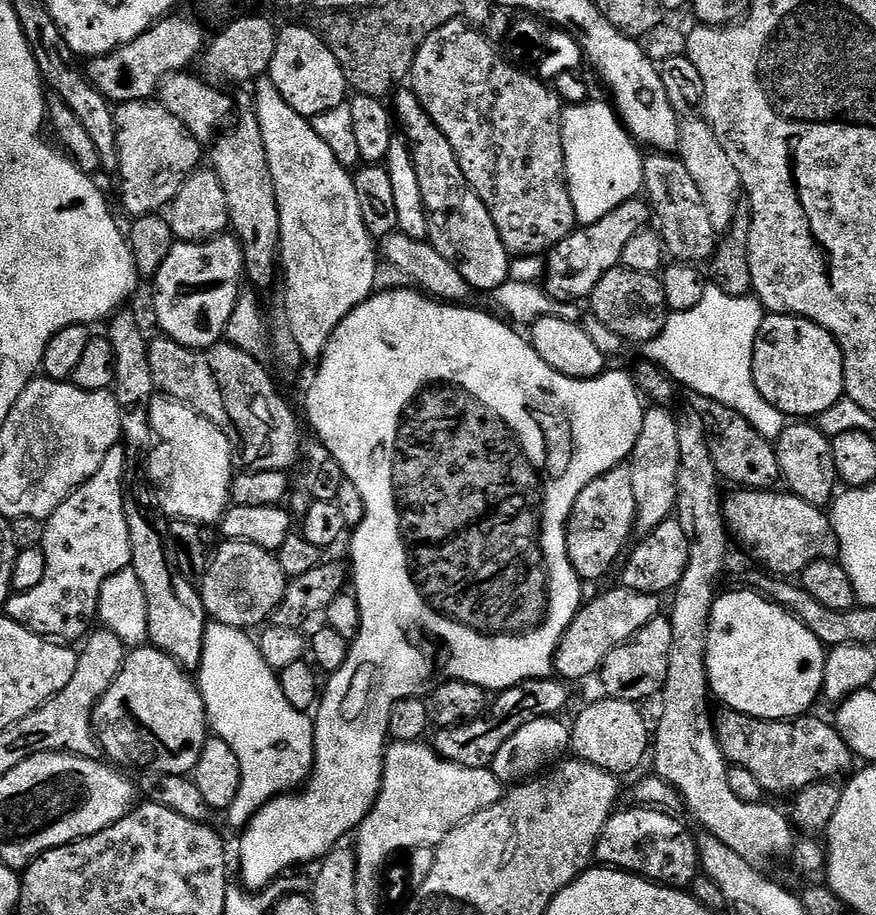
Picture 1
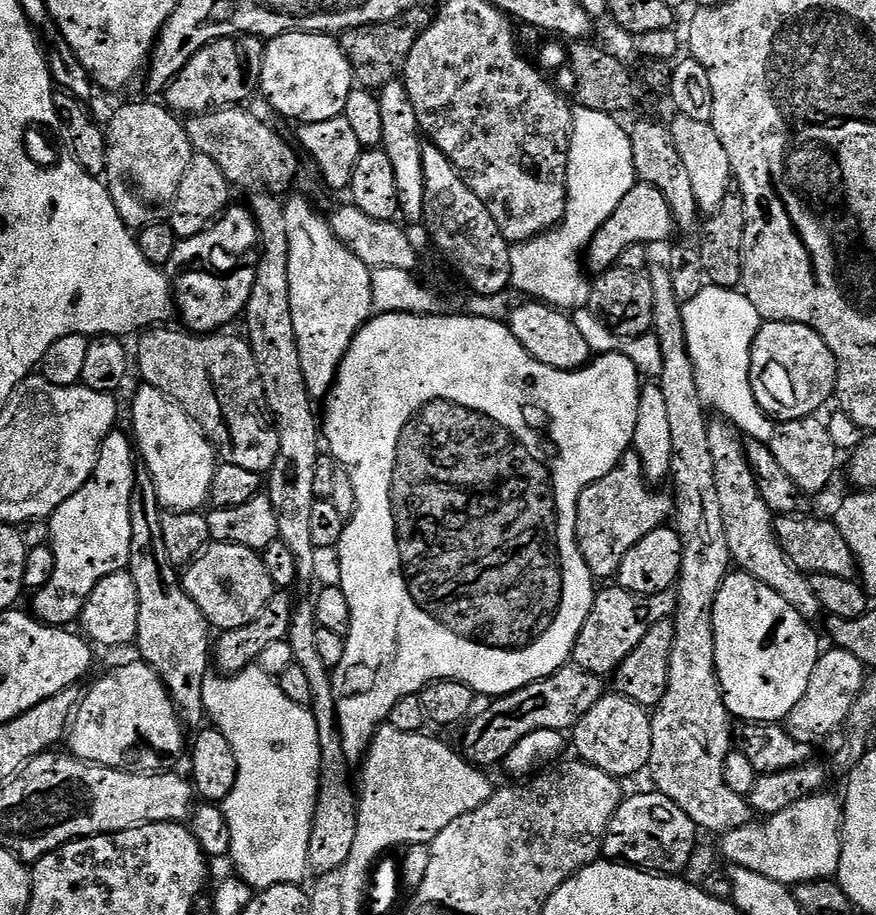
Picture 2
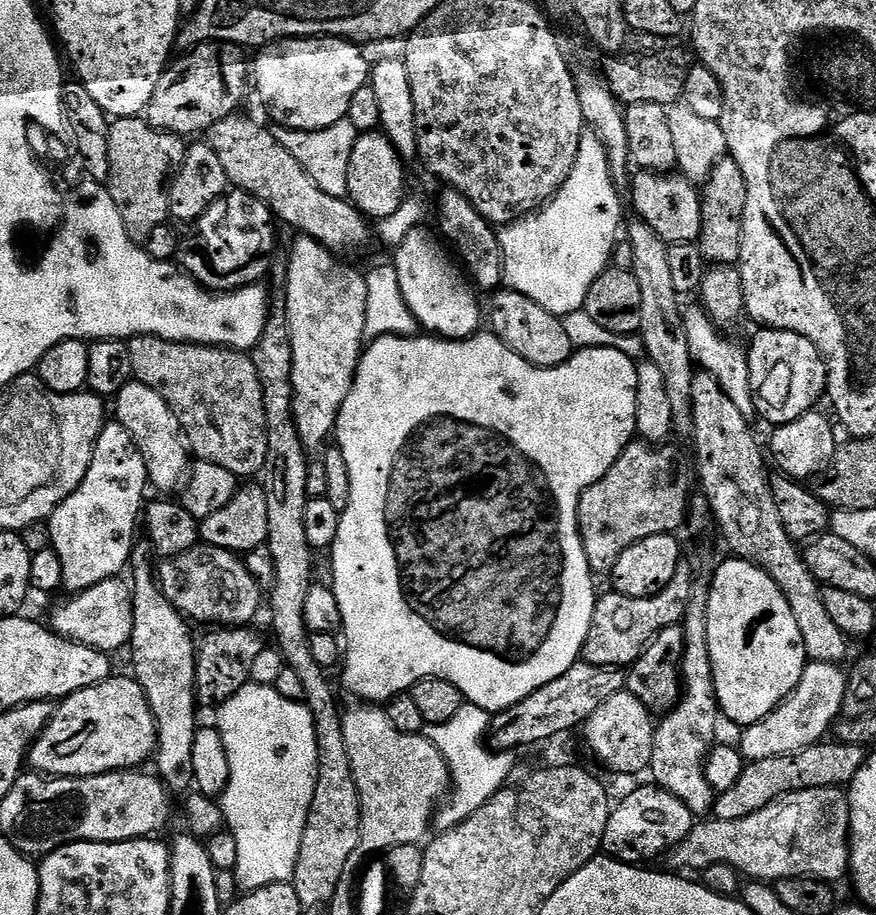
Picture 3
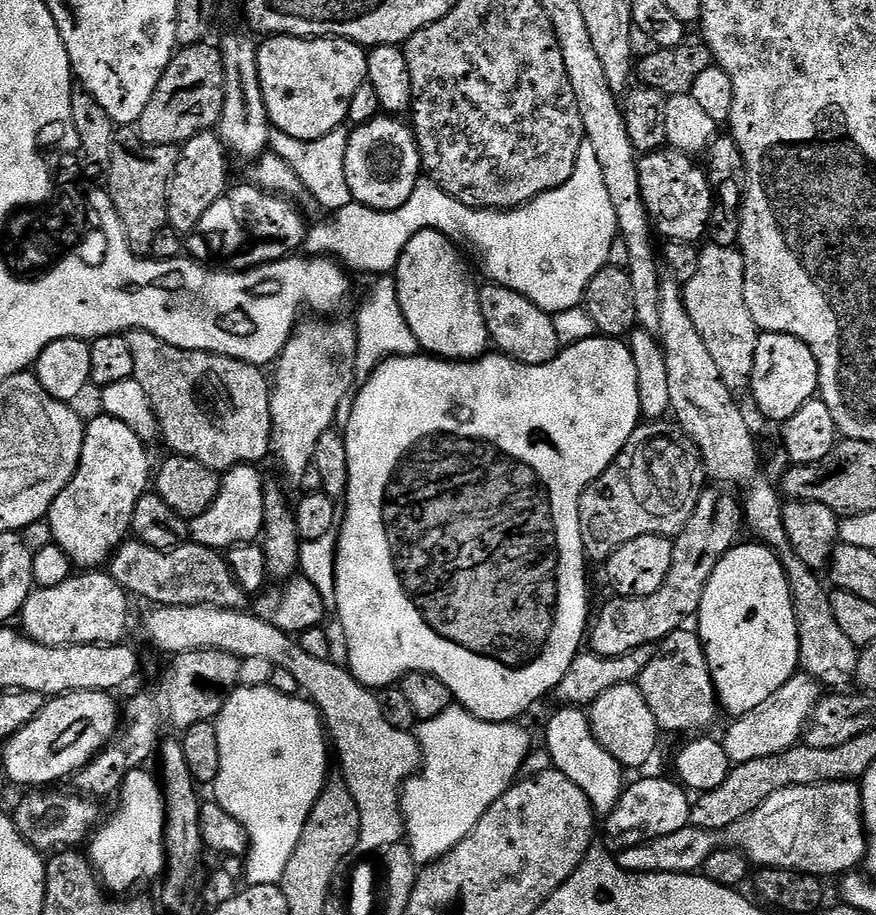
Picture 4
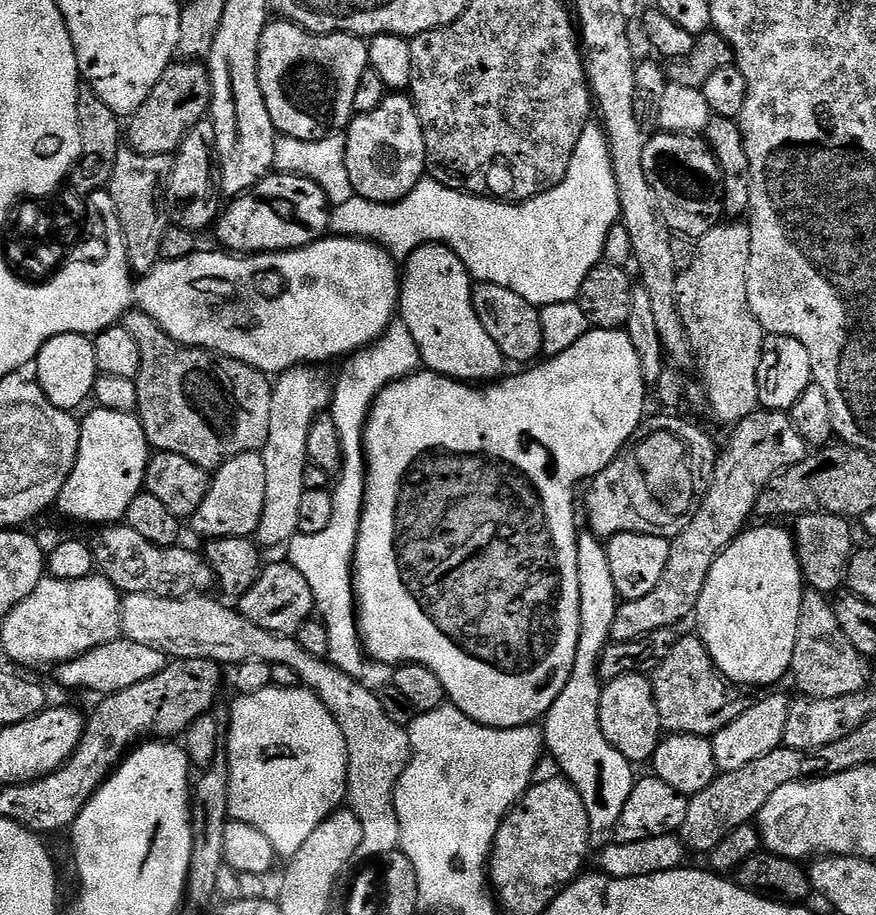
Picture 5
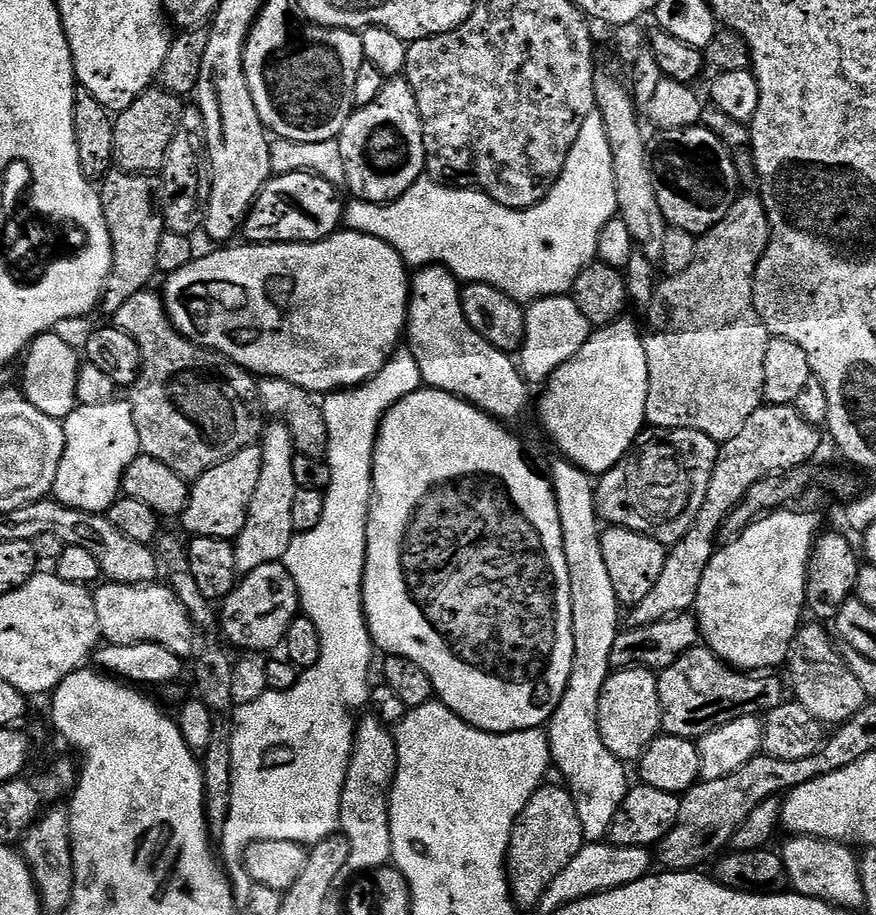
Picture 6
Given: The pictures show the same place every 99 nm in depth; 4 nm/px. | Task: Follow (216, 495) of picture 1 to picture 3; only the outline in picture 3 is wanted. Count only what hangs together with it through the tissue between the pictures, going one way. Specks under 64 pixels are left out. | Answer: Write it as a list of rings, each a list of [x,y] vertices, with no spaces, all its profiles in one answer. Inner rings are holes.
[[[133,382],[122,386],[122,390],[114,398],[114,404],[116,404],[115,423],[122,425],[130,434],[130,438],[134,438],[134,442],[146,462],[149,485],[153,489],[156,487],[160,491],[157,493],[160,494],[172,494],[172,491],[175,493],[183,485],[190,471],[190,452],[182,439],[180,424],[176,421],[176,415],[170,410],[170,406],[162,398],[162,394],[158,394],[158,390],[150,390],[150,386]]]

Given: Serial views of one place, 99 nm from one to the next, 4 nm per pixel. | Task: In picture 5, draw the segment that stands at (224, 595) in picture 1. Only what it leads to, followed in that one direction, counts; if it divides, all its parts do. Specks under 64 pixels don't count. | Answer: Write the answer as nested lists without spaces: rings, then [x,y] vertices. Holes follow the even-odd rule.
[[[120,522],[115,526],[100,526],[90,539],[92,550],[92,562],[98,569],[99,575],[106,576],[111,584],[124,594],[150,594],[162,598],[185,599],[197,594],[208,594],[213,591],[214,577],[212,568],[199,551],[191,552],[188,548],[173,546],[171,548],[159,548],[146,538],[142,538],[134,530],[128,528],[127,523]]]

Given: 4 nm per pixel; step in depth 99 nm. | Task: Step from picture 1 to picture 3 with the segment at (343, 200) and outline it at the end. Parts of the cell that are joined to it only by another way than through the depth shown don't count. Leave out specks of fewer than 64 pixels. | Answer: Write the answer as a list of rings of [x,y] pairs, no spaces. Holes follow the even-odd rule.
[[[297,235],[295,239],[292,253],[286,257],[288,283],[282,296],[288,315],[288,337],[292,351],[292,417],[302,443],[309,449],[319,449],[325,443],[323,440],[333,435],[340,407],[344,405],[344,399],[348,397],[348,391],[356,379],[356,367],[360,364],[362,349],[366,344],[366,282],[361,273],[339,264],[336,261],[339,259],[314,238]]]

